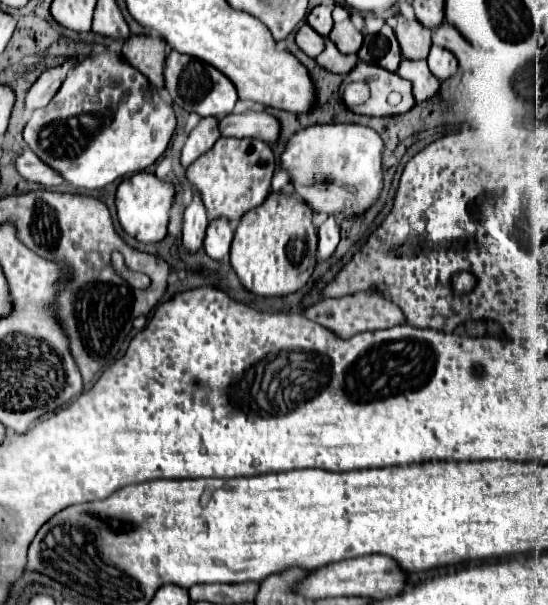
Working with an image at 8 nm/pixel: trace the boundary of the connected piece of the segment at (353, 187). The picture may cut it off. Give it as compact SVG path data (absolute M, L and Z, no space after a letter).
M310 125L292 135L280 155L280 167L290 175L290 183L294 185L294 193L298 193L314 213L334 215L338 219L346 217L346 203L350 201L350 215L364 215L380 197L384 187L384 171L382 171L382 153L384 143L380 135L364 125Z

